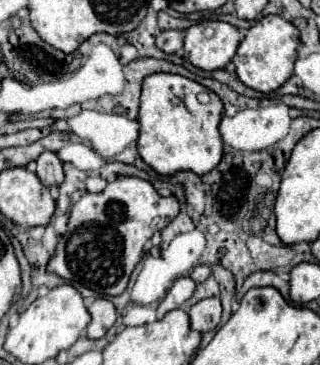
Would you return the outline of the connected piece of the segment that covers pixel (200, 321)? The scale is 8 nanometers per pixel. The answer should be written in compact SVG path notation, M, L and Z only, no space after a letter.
M219 297L201 299L199 303L195 303L191 307L189 317L191 317L191 329L195 329L199 333L215 329L221 321L221 301L219 301Z

